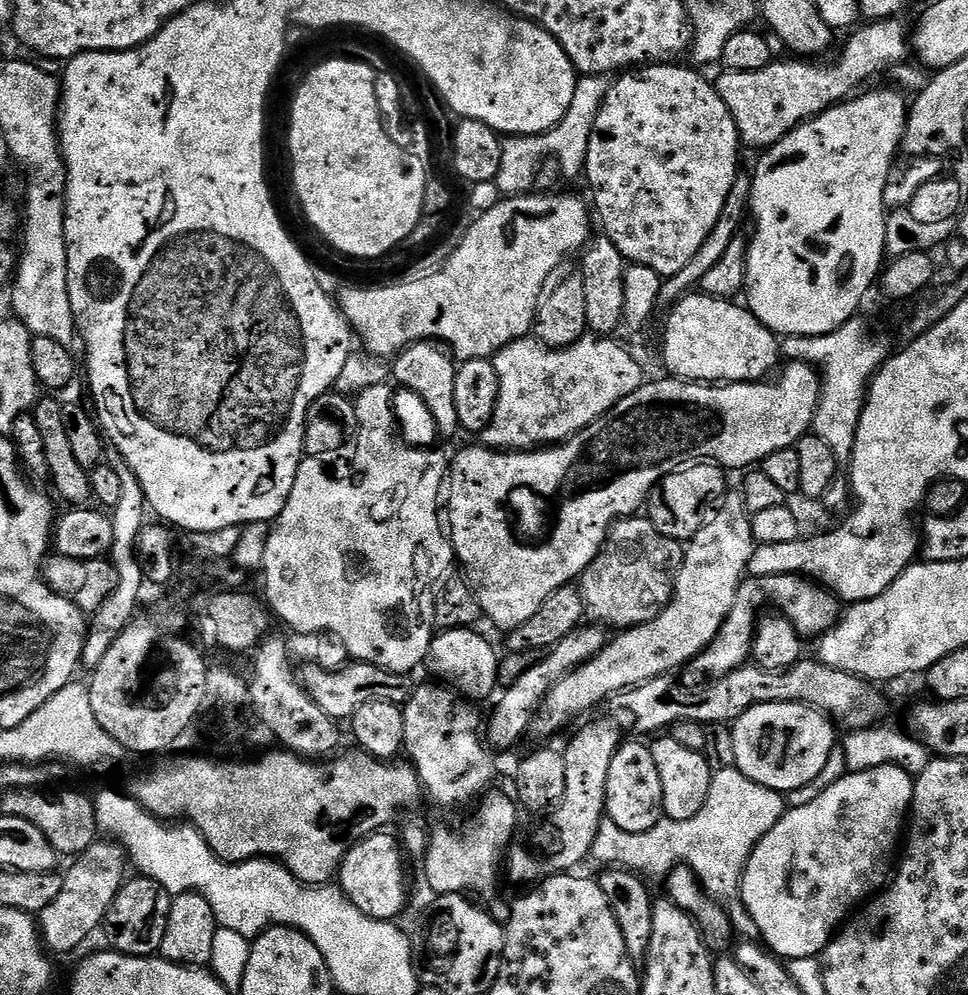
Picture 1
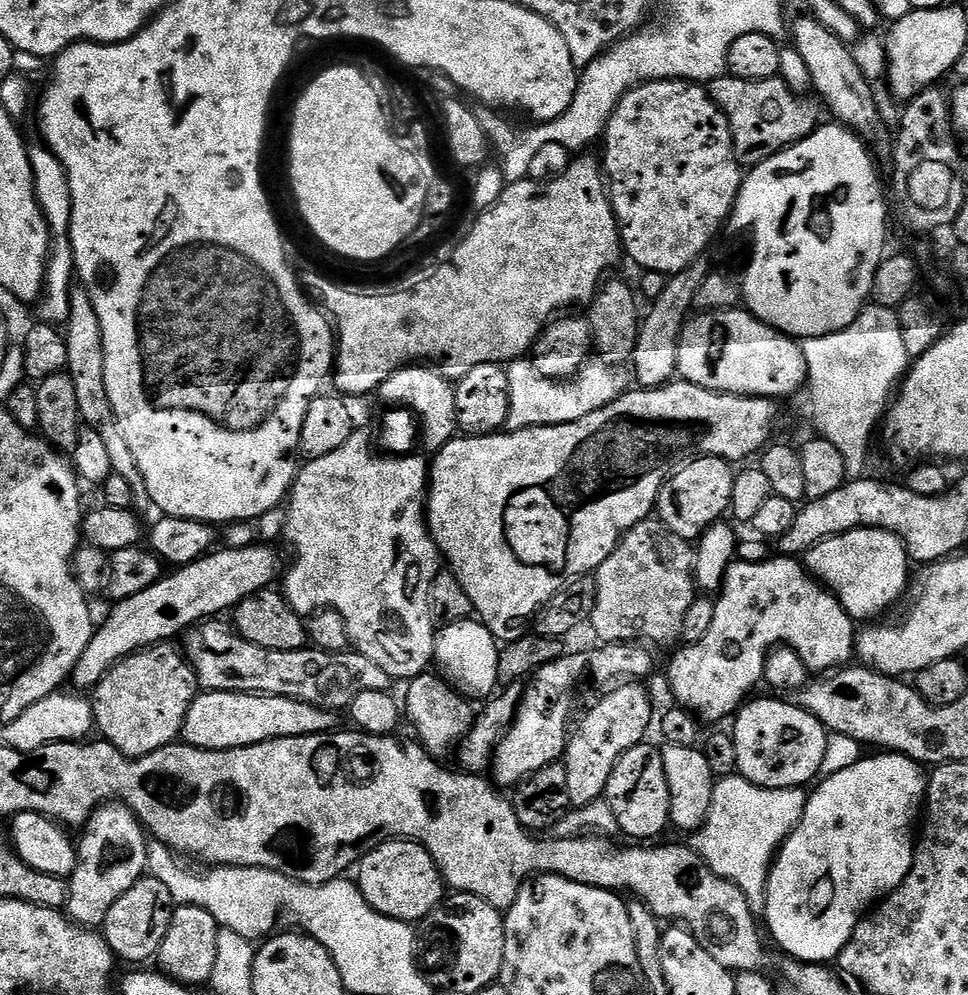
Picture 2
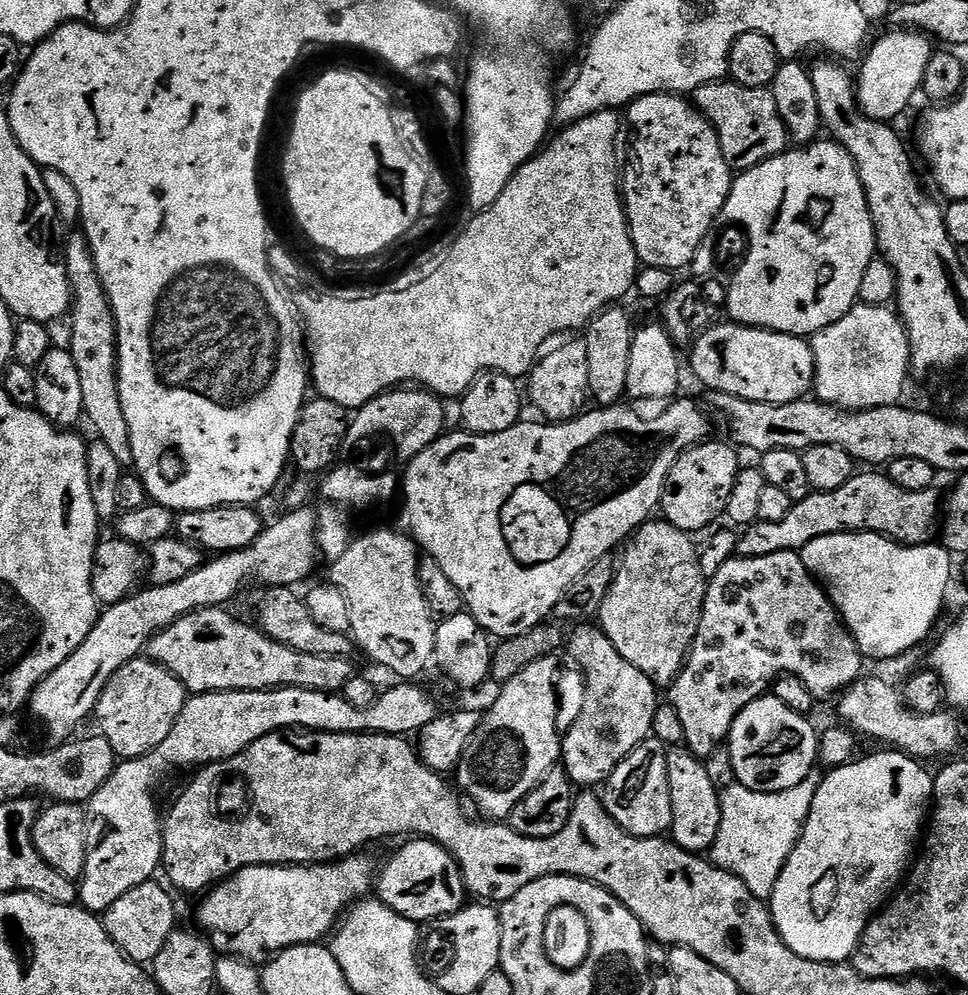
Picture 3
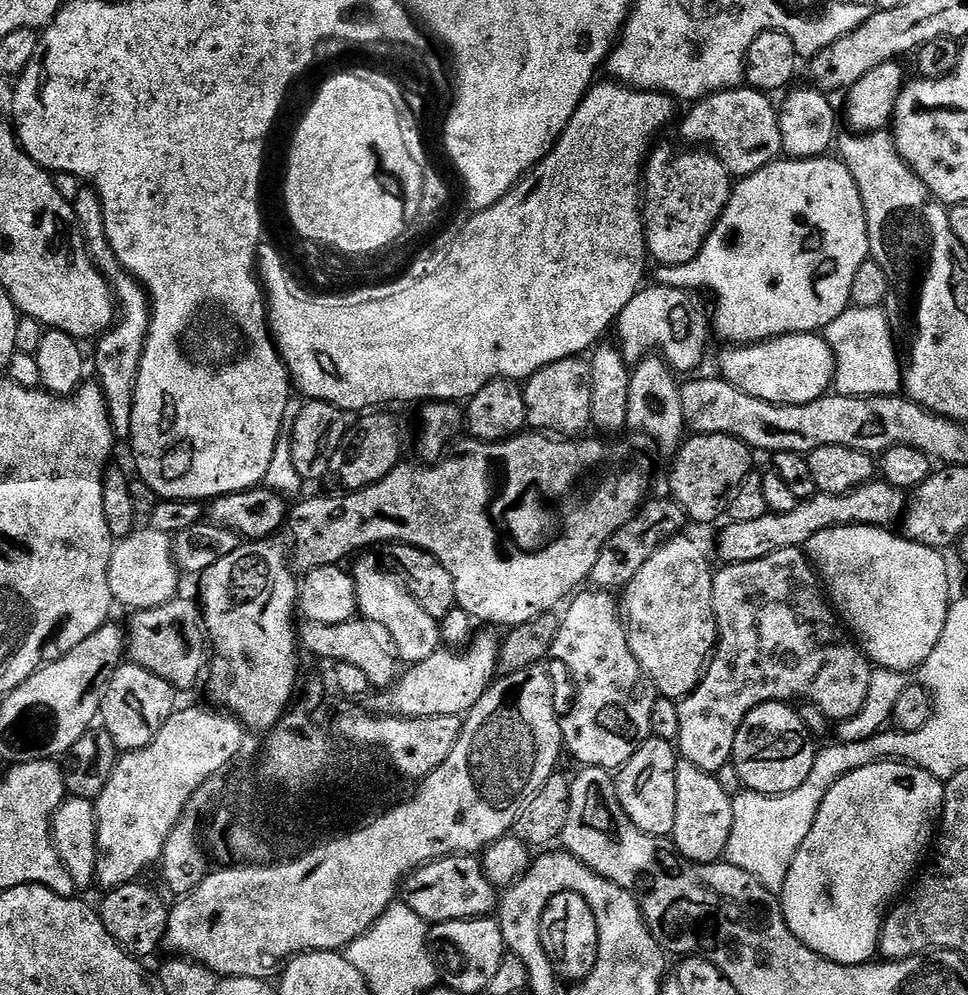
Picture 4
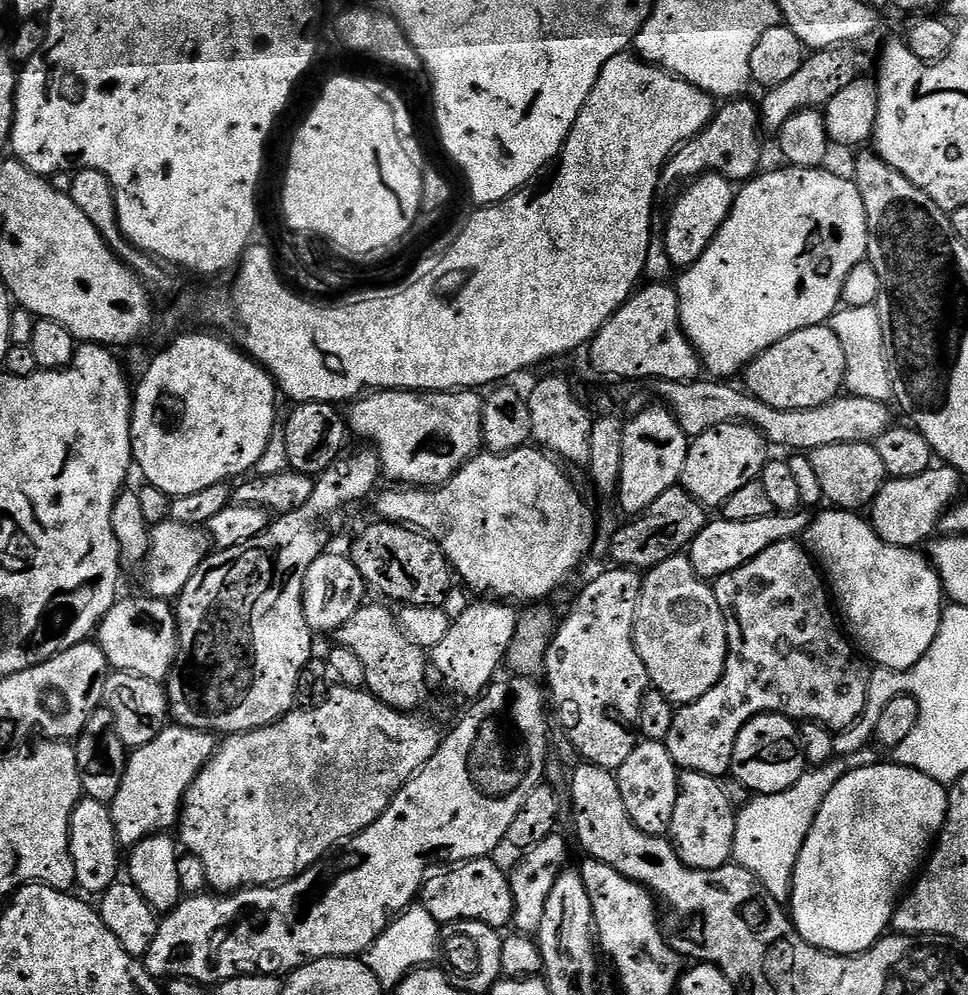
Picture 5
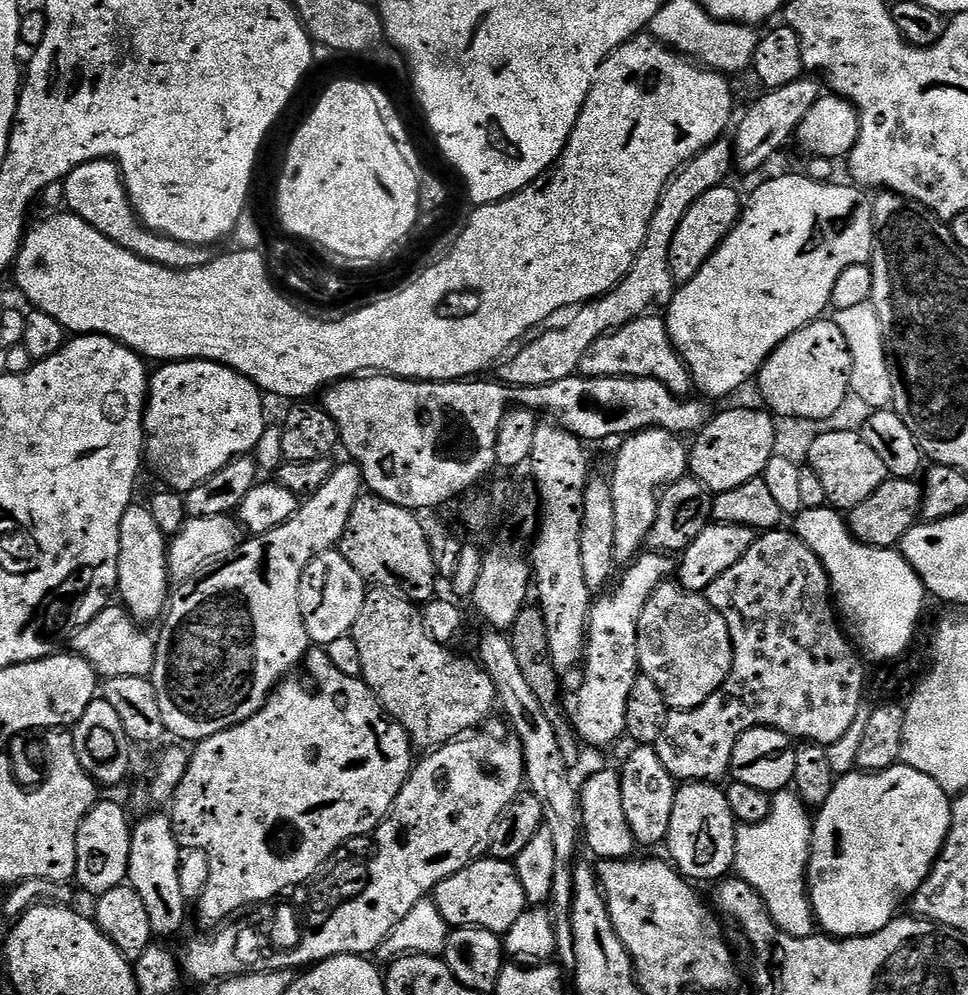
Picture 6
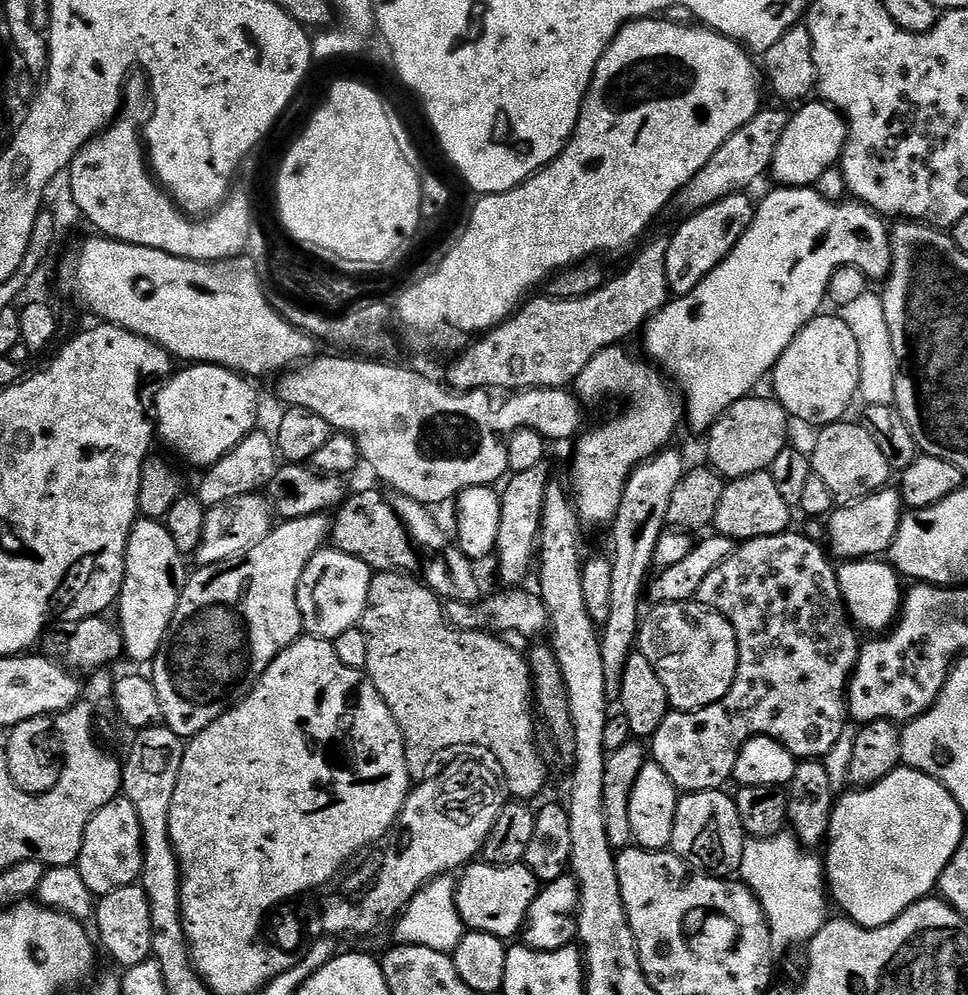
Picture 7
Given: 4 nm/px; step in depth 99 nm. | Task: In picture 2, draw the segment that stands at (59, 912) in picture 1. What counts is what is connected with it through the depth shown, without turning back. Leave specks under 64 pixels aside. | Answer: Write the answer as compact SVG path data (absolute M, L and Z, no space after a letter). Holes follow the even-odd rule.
M119 802L100 805L84 825L82 835L76 850L76 868L67 877L66 915L81 928L96 930L106 922L110 906L114 906L134 882L144 879L148 871L150 840L136 815Z

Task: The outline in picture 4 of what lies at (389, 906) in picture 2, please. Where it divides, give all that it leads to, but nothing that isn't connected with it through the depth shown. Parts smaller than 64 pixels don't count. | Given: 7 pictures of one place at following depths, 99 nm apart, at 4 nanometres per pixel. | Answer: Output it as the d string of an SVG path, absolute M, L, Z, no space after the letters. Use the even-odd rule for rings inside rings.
M475 855L442 856L439 860L421 864L403 881L402 903L410 906L410 910L429 925L488 918L497 911L498 888L489 882L483 863Z

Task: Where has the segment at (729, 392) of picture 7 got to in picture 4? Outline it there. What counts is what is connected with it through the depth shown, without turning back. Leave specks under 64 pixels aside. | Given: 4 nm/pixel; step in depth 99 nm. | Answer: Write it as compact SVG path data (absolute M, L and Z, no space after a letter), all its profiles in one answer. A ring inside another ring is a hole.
M825 154L815 156L809 160L794 160L791 158L781 158L773 160L762 170L754 174L743 177L733 187L732 196L728 199L728 205L720 216L720 221L714 226L708 243L700 252L699 257L684 265L683 268L665 269L665 283L673 286L693 286L701 284L708 292L716 295L716 316L714 312L714 332L722 339L728 340L729 345L743 346L745 344L755 344L761 340L770 340L773 336L791 336L794 332L815 332L826 330L834 318L838 318L852 304L852 287L854 286L854 274L858 274L858 266L869 259L868 250L868 227L866 226L866 214L862 206L862 198L858 194L858 186L854 186L854 178L850 170L845 166L843 160L833 158Z

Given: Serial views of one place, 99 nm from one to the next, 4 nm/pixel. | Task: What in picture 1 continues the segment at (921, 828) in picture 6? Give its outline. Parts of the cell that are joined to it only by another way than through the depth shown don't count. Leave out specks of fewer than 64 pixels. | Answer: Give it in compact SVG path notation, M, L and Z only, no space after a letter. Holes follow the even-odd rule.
M878 766L874 770L866 770L865 772L848 772L847 775L834 782L825 793L818 795L814 802L809 802L806 806L798 806L797 808L789 807L785 811L784 817L774 826L774 830L770 830L770 834L766 834L761 838L758 846L750 854L748 864L744 867L744 877L740 883L740 897L744 899L744 905L748 911L748 920L751 923L756 923L756 928L760 931L761 937L759 936L759 939L777 957L788 962L804 960L807 956L819 957L824 949L828 947L828 942L837 929L849 919L853 909L863 905L869 897L879 893L889 883L890 869L893 867L894 857L897 855L898 845L901 843L902 833L905 831L906 821L910 816L913 783L913 776L898 766Z

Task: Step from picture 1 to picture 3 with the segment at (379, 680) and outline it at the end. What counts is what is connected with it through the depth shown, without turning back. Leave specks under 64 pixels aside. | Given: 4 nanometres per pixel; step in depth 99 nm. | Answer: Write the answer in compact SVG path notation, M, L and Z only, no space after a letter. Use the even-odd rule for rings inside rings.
M223 607L199 608L197 612L178 618L170 626L157 632L148 641L147 659L161 664L178 682L184 684L189 693L202 692L267 692L269 688L305 688L306 690L322 690L323 692L343 693L346 682L354 674L352 660L347 656L327 656L326 654L302 654L298 650L290 650L290 646L282 646L264 635L259 627L251 623L243 624L235 620Z

